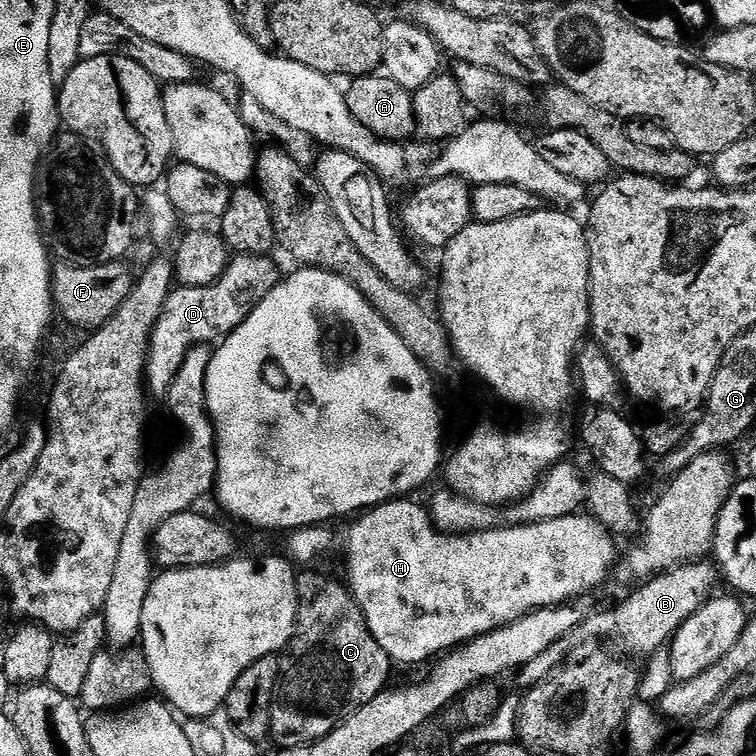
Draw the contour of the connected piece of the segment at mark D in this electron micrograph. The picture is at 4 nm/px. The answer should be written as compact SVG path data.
M236 254L228 261L228 269L210 286L194 286L185 288L183 286L173 287L166 298L166 306L162 306L162 314L152 331L152 341L148 347L148 366L146 369L146 388L153 397L167 397L168 387L174 382L178 370L182 370L182 362L186 362L186 356L190 350L194 350L200 344L209 346L230 335L235 328L242 326L244 319L258 307L262 298L270 294L282 279L282 272L276 269L276 264L272 261L271 255L267 256L246 256Z

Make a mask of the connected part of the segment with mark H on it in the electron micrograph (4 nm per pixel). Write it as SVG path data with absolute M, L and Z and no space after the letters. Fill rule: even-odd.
M412 498L389 500L386 504L378 504L374 508L367 509L357 519L361 520L348 532L348 577L346 577L346 583L366 618L370 634L374 634L378 646L382 646L382 650L386 650L386 654L397 665L420 664L423 660L428 659L431 661L451 649L460 647L461 644L467 644L474 638L514 623L527 612L533 612L539 608L555 608L561 604L575 601L575 596L580 596L583 592L590 591L595 584L602 583L611 574L612 567L616 564L617 541L612 533L607 532L591 514L573 514L553 520L543 520L537 524L516 522L508 526L512 528L497 526L485 528L482 532L445 534L433 524L429 509L425 505L423 508L422 505L415 504L414 501L415 499Z

